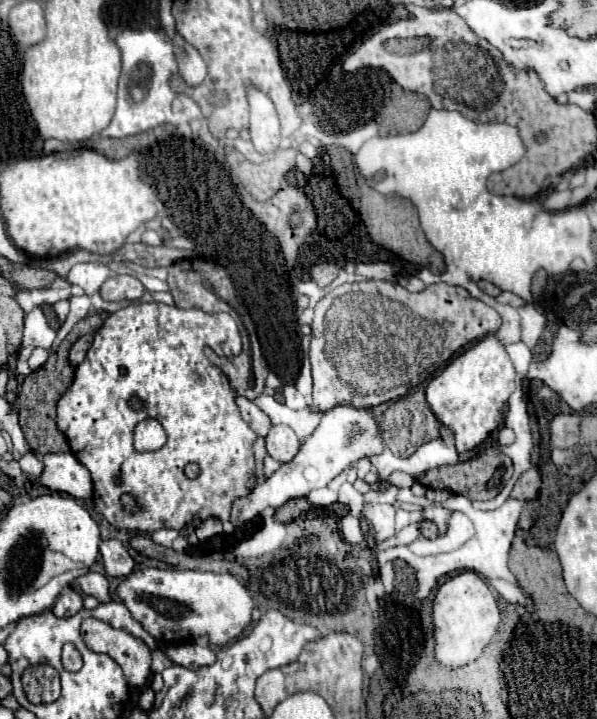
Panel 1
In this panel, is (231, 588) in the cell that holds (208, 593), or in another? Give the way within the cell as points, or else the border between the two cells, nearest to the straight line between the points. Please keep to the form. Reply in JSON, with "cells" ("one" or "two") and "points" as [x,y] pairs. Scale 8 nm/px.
{"cells":"one","points":[[220,593]]}

